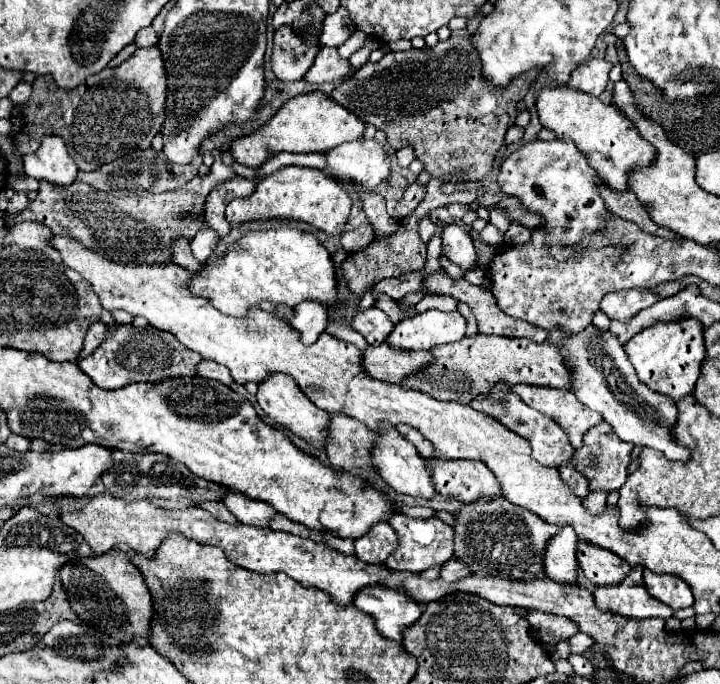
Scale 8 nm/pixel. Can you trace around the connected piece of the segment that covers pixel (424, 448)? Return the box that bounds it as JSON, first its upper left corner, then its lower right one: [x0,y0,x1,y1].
[397,424,433,458]

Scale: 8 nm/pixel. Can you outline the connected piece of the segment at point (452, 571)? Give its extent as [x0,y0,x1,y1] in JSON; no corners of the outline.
[441,558,471,582]

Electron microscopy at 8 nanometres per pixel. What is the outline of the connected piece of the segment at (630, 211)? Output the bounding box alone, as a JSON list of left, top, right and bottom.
[599,182,677,238]

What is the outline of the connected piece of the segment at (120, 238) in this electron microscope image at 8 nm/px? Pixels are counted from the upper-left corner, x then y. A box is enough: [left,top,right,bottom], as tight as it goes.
[5,149,235,262]

